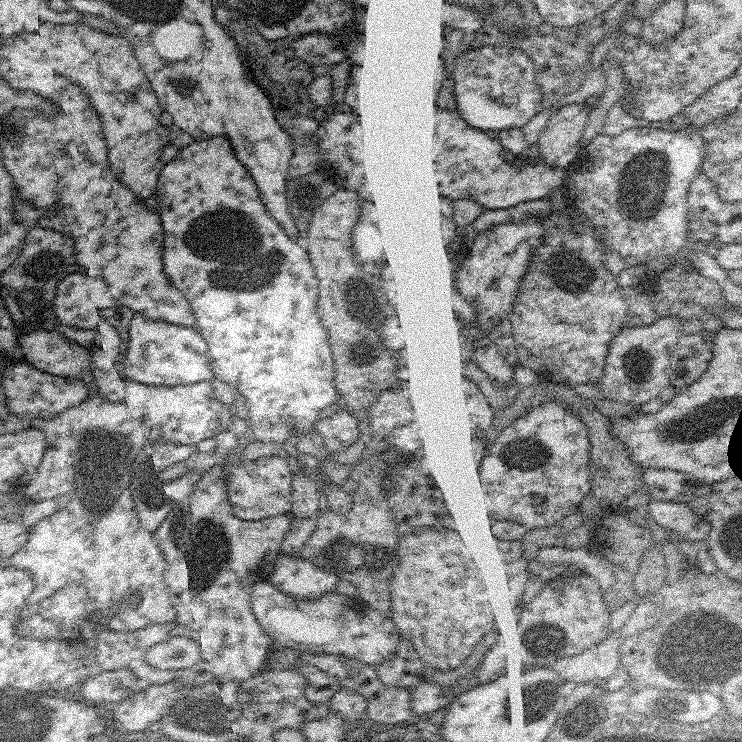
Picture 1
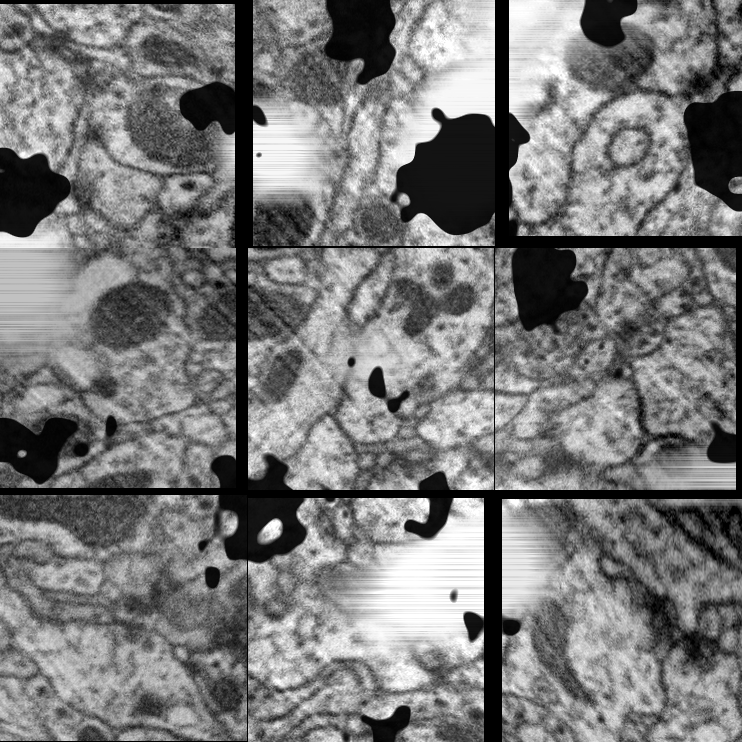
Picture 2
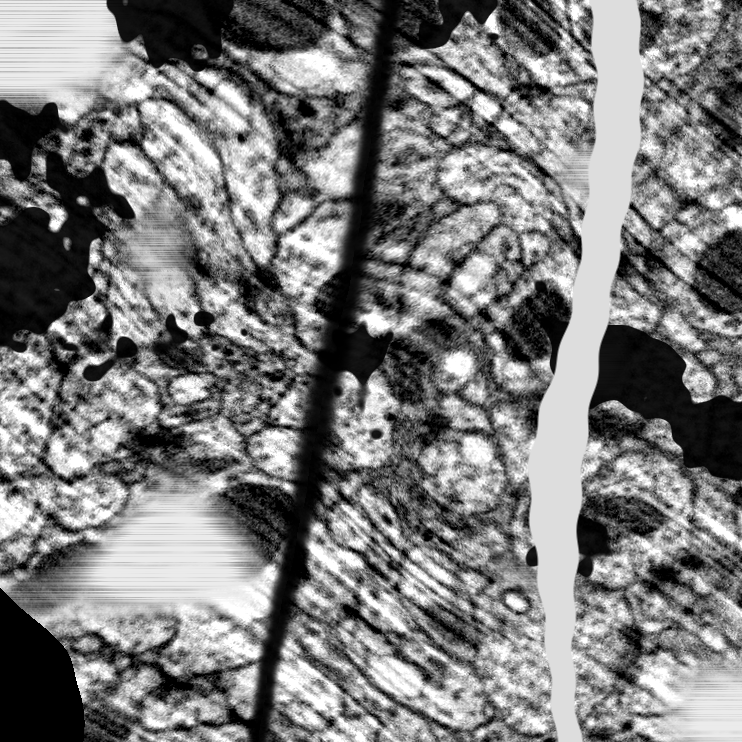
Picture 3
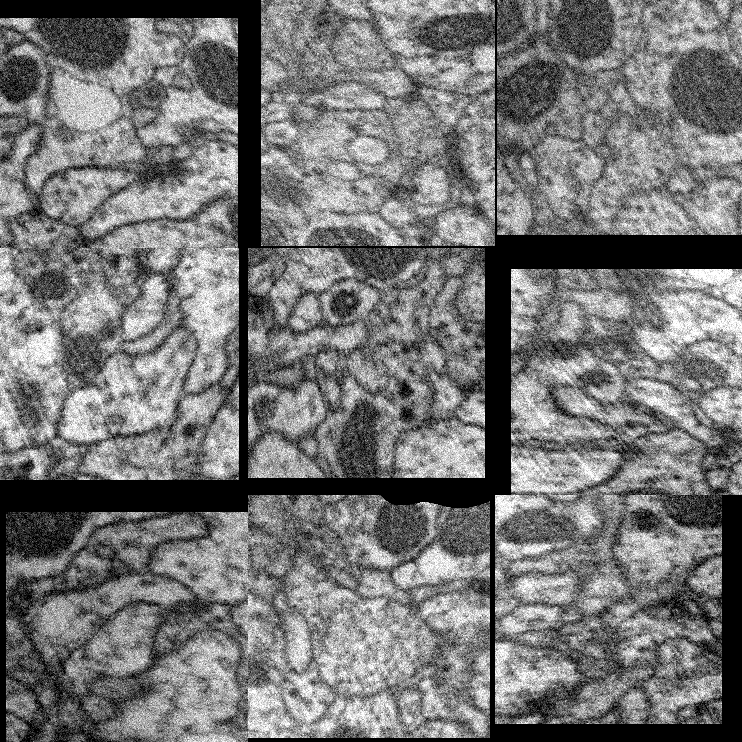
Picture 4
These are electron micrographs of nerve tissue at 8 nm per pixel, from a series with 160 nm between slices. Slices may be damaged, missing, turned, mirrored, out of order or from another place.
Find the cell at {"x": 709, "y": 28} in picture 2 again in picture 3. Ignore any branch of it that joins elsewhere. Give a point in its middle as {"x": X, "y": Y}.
{"x": 222, "y": 106}

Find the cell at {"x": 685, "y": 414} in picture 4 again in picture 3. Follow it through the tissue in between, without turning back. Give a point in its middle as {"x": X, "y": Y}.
{"x": 191, "y": 388}

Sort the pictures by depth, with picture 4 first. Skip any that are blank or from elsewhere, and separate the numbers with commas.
4, 3, 1, 2

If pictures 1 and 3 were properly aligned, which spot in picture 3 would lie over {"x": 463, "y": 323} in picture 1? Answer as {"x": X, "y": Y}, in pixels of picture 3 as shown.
{"x": 491, "y": 371}

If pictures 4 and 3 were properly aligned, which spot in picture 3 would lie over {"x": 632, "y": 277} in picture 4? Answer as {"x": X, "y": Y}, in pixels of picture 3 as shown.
{"x": 202, "y": 271}

